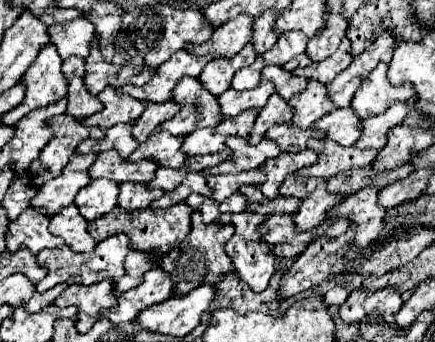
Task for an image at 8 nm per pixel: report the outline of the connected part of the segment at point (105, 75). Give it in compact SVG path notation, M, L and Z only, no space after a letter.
M92 39L84 75L86 75L86 79L84 79L86 91L90 91L90 95L96 97L108 85L110 87L144 85L150 79L150 75L154 75L154 69L134 71L132 67L114 67L112 63L102 61L102 55L98 51L98 39Z

